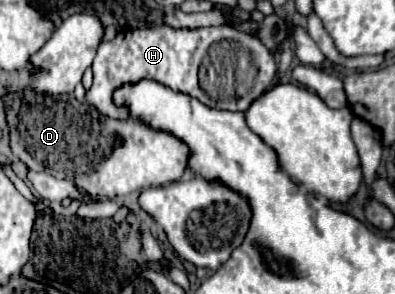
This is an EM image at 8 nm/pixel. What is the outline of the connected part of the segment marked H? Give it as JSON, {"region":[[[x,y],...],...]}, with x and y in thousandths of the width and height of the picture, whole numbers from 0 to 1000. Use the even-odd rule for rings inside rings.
{"region":[[[392,85],[372,99],[306,105],[286,139],[266,139],[251,153],[235,201],[235,289],[215,316],[215,350],[281,405],[327,412],[327,371],[286,344],[291,303],[316,282],[387,269],[438,310],[504,337],[534,371],[625,378],[630,357],[676,310],[696,248],[701,214],[681,167],[656,133],[600,105],[595,92],[554,85],[509,99],[438,99],[428,85]],[[575,173],[585,180],[585,248],[565,214],[575,201]],[[529,180],[534,214],[519,214],[519,194]]]}

